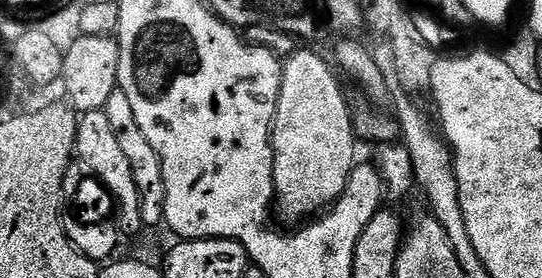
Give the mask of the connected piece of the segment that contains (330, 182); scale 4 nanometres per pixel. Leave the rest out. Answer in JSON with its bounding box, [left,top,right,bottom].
[273,53,359,221]

